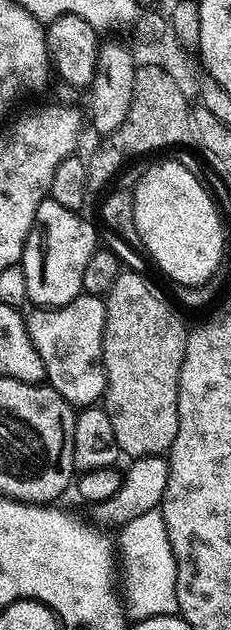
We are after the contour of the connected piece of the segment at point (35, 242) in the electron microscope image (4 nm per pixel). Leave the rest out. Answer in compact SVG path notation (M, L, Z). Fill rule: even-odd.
M47 198L35 210L33 219L33 229L29 232L29 237L25 243L25 249L21 255L20 266L23 274L27 278L28 303L30 305L44 308L61 308L67 302L71 302L76 296L83 292L83 269L87 262L91 262L91 254L99 247L97 232L84 220L84 215L67 210L65 206L59 206L51 198Z

